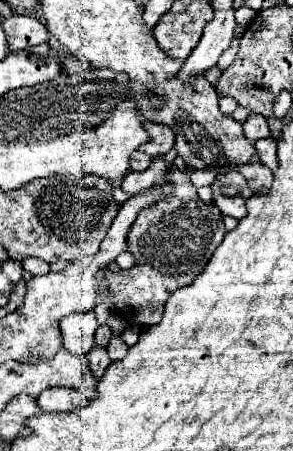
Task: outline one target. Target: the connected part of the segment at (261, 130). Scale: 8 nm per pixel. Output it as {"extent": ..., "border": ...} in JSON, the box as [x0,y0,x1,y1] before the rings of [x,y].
{"extent":[242,114,272,142],"border":[[[250,114],[248,120],[242,124],[244,126],[244,134],[250,142],[256,142],[258,138],[268,138],[272,136],[270,128],[268,128],[268,120],[260,114]]]}

